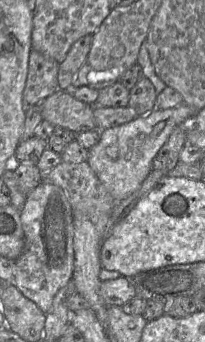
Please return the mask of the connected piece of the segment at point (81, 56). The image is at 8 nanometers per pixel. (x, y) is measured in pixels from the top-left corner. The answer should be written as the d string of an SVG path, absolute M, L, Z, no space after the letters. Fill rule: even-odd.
M86 35L73 43L64 60L59 63L57 81L59 88L71 92L72 82L89 54L92 35Z

